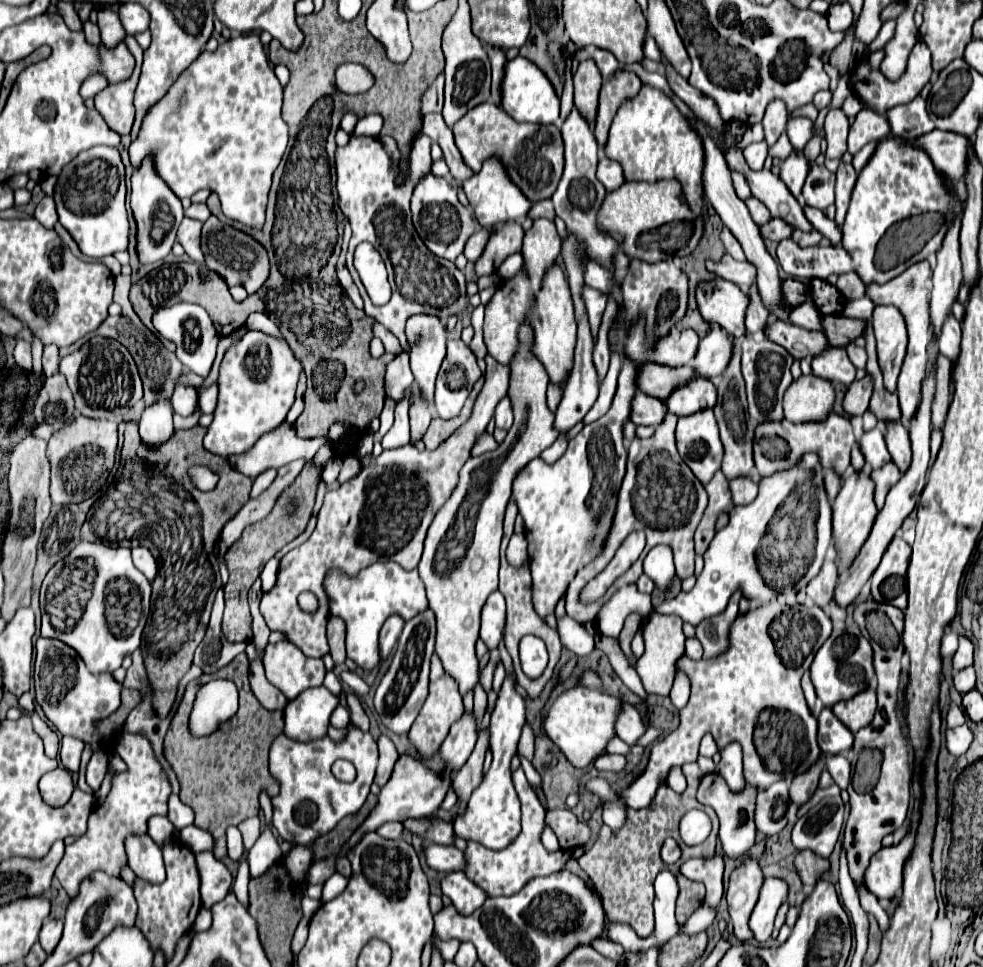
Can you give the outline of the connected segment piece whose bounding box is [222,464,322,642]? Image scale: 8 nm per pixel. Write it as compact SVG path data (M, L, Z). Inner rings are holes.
M310 464L304 466L296 482L276 500L272 512L260 520L258 524L246 526L242 532L242 538L234 542L230 548L230 580L224 586L226 592L226 610L224 610L224 620L222 620L222 634L230 642L250 642L252 640L252 616L248 608L248 590L260 576L264 564L290 540L294 540L298 534L304 532L310 516L312 516L312 506L314 506L314 496L316 496L316 484L320 480L322 470L312 468ZM294 504L294 512L288 514L288 506Z

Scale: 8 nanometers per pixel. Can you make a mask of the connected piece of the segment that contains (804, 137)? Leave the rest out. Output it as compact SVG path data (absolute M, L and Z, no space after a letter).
M789 118L786 134L788 134L788 140L794 148L804 148L808 144L808 140L814 136L814 128L812 128L812 122L808 118Z

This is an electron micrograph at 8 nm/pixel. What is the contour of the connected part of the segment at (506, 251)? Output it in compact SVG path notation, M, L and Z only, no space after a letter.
M516 222L502 224L498 228L498 232L494 232L494 236L490 236L484 254L476 262L476 276L494 274L510 254L520 252L522 236L524 236L524 230Z

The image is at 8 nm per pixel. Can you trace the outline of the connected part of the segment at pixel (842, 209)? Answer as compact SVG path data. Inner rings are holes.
M840 162L838 172L836 172L836 218L834 218L838 226L844 224L844 216L848 210L848 202L850 202L850 194L856 184L856 178L858 178L858 174L856 174L854 166Z

